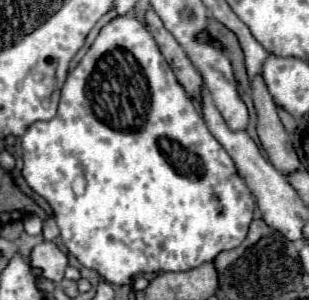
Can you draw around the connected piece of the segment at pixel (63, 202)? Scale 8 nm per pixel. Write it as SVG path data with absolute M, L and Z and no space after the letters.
M117 16L109 24L105 24L83 56L83 60L77 64L77 68L67 76L63 88L61 88L61 100L55 118L47 122L33 122L27 132L21 136L21 148L23 148L23 176L27 184L43 196L55 214L57 226L61 230L61 240L69 254L73 254L83 266L93 268L99 272L103 280L109 284L133 284L133 278L137 274L153 274L153 272L183 272L201 266L203 262L211 262L219 252L237 248L249 230L249 224L253 220L253 196L245 182L239 178L233 160L225 152L225 148L213 138L213 134L207 130L201 112L197 104L185 94L181 84L177 82L173 70L161 56L151 32L145 24L141 24L133 16Z

